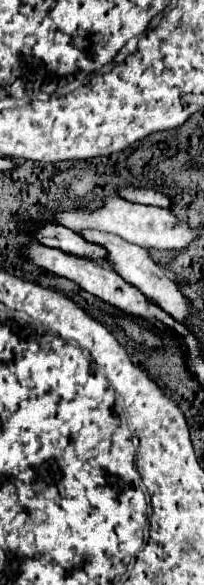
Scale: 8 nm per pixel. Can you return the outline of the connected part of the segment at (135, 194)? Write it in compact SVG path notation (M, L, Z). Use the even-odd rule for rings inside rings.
M121 188L119 190L121 198L127 198L131 202L139 202L139 204L153 204L153 206L163 206L169 208L169 198L165 198L159 192L153 190L143 190L143 188Z

